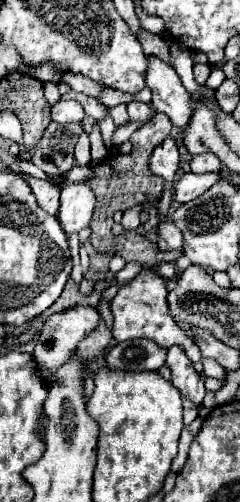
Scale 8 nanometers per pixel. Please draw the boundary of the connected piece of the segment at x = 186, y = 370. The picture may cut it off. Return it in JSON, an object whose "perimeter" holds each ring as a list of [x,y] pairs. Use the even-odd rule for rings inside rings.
{"perimeter":[[[178,346],[168,350],[166,366],[172,372],[172,380],[170,382],[180,390],[180,394],[184,398],[188,398],[190,402],[194,402],[196,406],[200,406],[202,400],[204,400],[204,394],[206,394],[204,378],[194,370],[192,362],[188,360],[188,356]]]}

